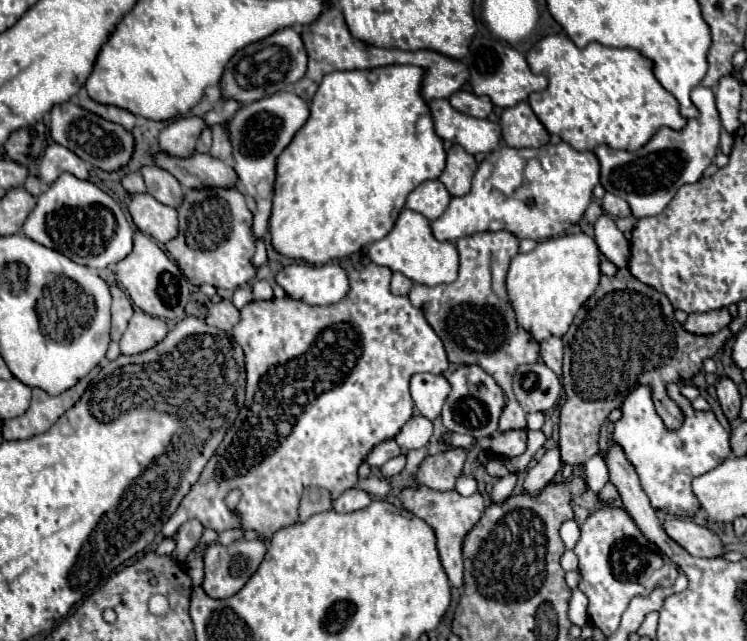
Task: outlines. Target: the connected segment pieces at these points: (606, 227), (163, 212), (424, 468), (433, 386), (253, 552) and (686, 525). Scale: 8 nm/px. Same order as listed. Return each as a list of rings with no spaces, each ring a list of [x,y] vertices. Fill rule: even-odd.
[[[602,213],[598,217],[598,221],[594,223],[594,239],[602,251],[602,263],[600,263],[600,269],[604,275],[612,277],[616,275],[618,267],[626,267],[628,265],[628,259],[630,259],[630,245],[624,237],[624,233],[616,227],[614,219],[606,213]]]
[[[134,195],[128,211],[132,221],[142,233],[148,233],[160,243],[168,243],[178,237],[178,213],[172,207],[158,203],[152,195]]]
[[[454,449],[454,451],[442,451],[438,455],[428,457],[414,473],[416,485],[428,485],[436,491],[454,489],[456,477],[462,475],[462,465],[466,461],[468,451],[466,449]]]
[[[416,373],[410,379],[410,395],[420,411],[428,419],[440,417],[440,409],[450,393],[450,385],[444,375],[434,373]]]
[[[240,539],[240,541],[234,541],[232,545],[220,545],[220,543],[208,545],[204,551],[204,583],[202,583],[202,589],[206,591],[208,597],[214,597],[214,599],[232,597],[256,573],[264,555],[266,555],[266,545],[258,539],[256,541]]]
[[[670,519],[664,521],[664,529],[694,557],[722,557],[726,553],[722,539],[706,525],[698,525],[690,519]]]

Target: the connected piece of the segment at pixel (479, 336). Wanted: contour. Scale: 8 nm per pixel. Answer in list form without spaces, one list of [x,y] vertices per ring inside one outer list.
[[[508,231],[474,233],[456,241],[460,253],[460,273],[454,283],[448,285],[418,285],[414,283],[408,297],[418,307],[436,335],[442,339],[448,361],[456,365],[478,365],[502,387],[506,405],[502,409],[496,433],[512,429],[528,429],[526,413],[518,405],[512,393],[512,375],[522,363],[536,363],[540,359],[540,343],[518,325],[516,313],[506,293],[506,273],[510,259],[518,255],[520,239]]]

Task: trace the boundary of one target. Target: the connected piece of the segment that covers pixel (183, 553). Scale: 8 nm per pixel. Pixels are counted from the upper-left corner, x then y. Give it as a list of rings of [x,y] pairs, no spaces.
[[[190,519],[190,521],[186,521],[182,527],[180,527],[180,531],[176,533],[176,537],[174,537],[174,541],[176,541],[176,549],[172,551],[172,561],[176,561],[176,563],[186,563],[186,557],[194,551],[194,547],[198,545],[198,541],[200,541],[200,537],[202,537],[202,531],[204,531],[204,527],[202,527],[202,523],[200,521],[196,521],[196,519]]]

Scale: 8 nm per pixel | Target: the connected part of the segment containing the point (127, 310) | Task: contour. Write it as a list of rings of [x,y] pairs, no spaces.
[[[112,285],[112,299],[114,299],[112,301],[112,341],[120,341],[134,309],[132,309],[130,297],[116,285]]]

